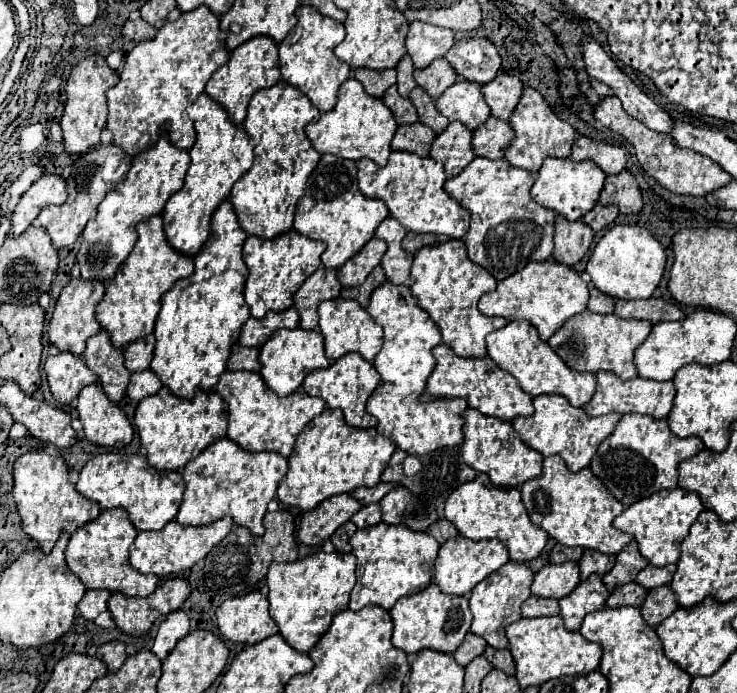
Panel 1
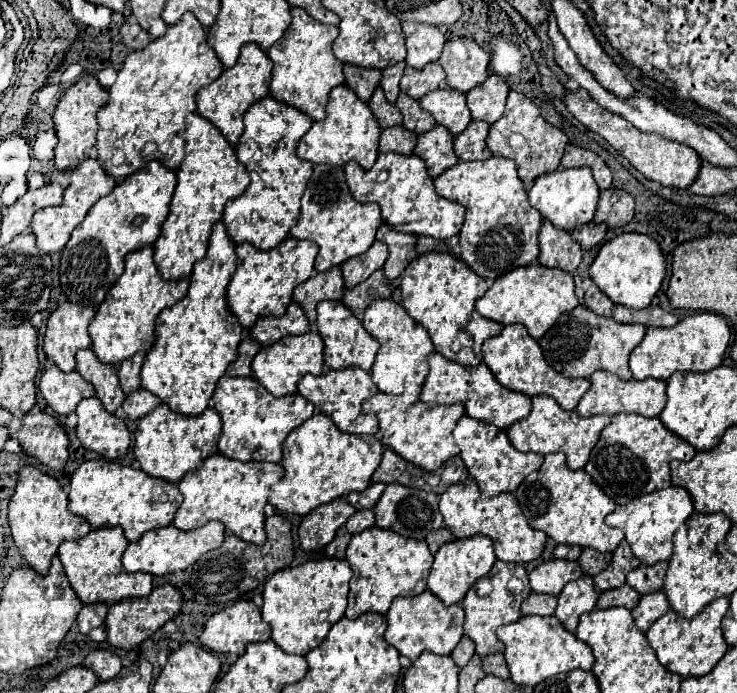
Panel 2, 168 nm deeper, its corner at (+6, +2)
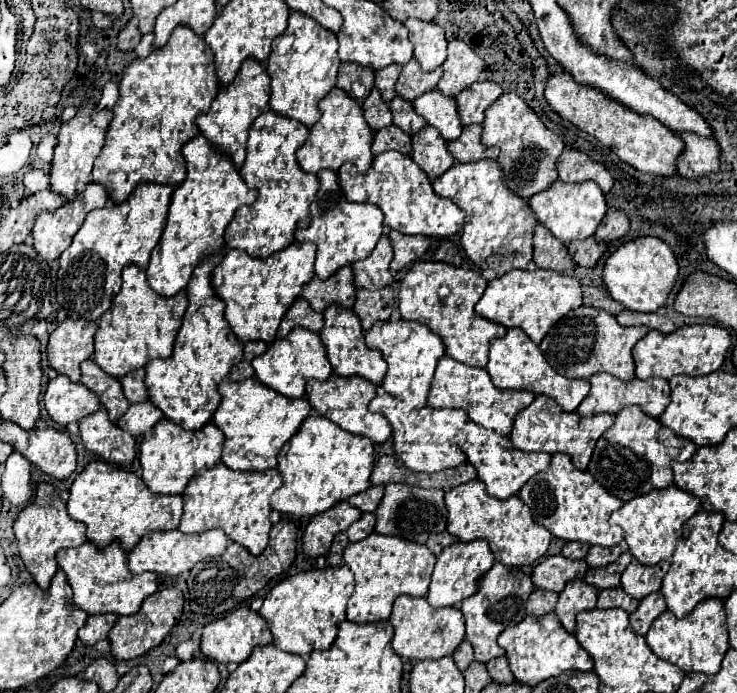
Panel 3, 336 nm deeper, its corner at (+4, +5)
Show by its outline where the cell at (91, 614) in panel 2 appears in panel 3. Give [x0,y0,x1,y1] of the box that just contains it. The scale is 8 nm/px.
[78,614,118,646]

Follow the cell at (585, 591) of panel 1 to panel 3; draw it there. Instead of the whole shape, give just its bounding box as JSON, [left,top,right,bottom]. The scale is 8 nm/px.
[556,580,598,632]

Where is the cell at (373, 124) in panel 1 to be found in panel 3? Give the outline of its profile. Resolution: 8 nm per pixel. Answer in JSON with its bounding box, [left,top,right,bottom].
[296,88,374,174]

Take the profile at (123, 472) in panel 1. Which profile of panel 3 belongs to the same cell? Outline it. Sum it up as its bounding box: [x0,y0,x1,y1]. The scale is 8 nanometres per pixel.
[68,460,182,552]

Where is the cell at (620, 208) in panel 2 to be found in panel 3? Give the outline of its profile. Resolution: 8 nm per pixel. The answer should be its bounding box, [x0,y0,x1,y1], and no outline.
[596,210,630,244]

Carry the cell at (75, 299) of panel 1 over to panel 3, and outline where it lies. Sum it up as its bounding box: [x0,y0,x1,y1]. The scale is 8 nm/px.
[48,318,98,382]

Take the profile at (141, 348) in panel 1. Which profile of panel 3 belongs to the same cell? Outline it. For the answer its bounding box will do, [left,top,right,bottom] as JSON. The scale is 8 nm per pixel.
[120,368,148,404]

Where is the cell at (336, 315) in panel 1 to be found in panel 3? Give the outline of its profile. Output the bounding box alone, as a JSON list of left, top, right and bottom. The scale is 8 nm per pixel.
[320,304,386,386]

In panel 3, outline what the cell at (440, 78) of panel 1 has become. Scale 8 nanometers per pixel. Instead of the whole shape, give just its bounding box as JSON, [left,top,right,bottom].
[396,60,442,102]

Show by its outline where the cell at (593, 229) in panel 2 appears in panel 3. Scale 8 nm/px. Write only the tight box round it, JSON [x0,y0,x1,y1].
[568,238,606,268]

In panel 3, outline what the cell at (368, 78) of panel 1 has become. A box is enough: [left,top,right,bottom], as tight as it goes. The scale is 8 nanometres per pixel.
[336,64,374,100]

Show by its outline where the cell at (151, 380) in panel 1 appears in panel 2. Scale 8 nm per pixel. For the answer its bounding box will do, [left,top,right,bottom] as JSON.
[122,387,160,419]

